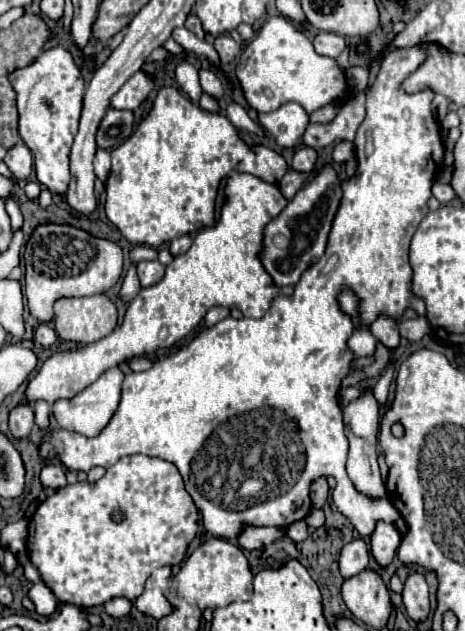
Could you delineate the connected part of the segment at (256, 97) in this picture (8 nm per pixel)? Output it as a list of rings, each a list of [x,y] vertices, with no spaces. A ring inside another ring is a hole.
[[[271,17],[257,37],[245,45],[235,69],[235,77],[243,89],[243,97],[257,113],[269,113],[279,109],[287,101],[299,103],[307,113],[313,113],[321,105],[333,101],[345,101],[349,87],[345,75],[335,71],[337,63],[331,57],[317,55],[303,29],[285,17]]]

